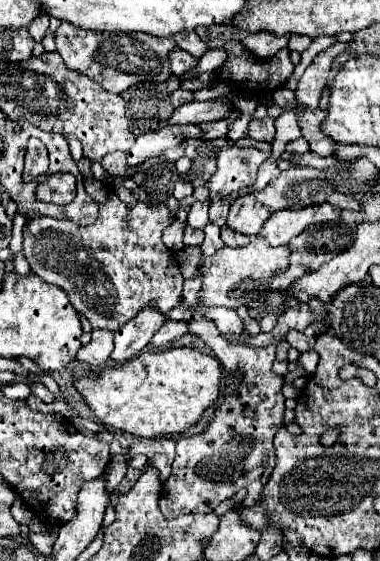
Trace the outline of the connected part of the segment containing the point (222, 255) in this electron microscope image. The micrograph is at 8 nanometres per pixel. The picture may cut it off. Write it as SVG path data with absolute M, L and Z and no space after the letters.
M252 238L252 242L244 248L220 248L214 256L204 258L204 264L200 266L202 274L202 286L198 290L198 300L204 306L226 306L226 308L238 308L246 306L250 300L258 296L258 288L264 288L268 280L288 268L288 248L286 246L270 246L264 242L264 238Z

